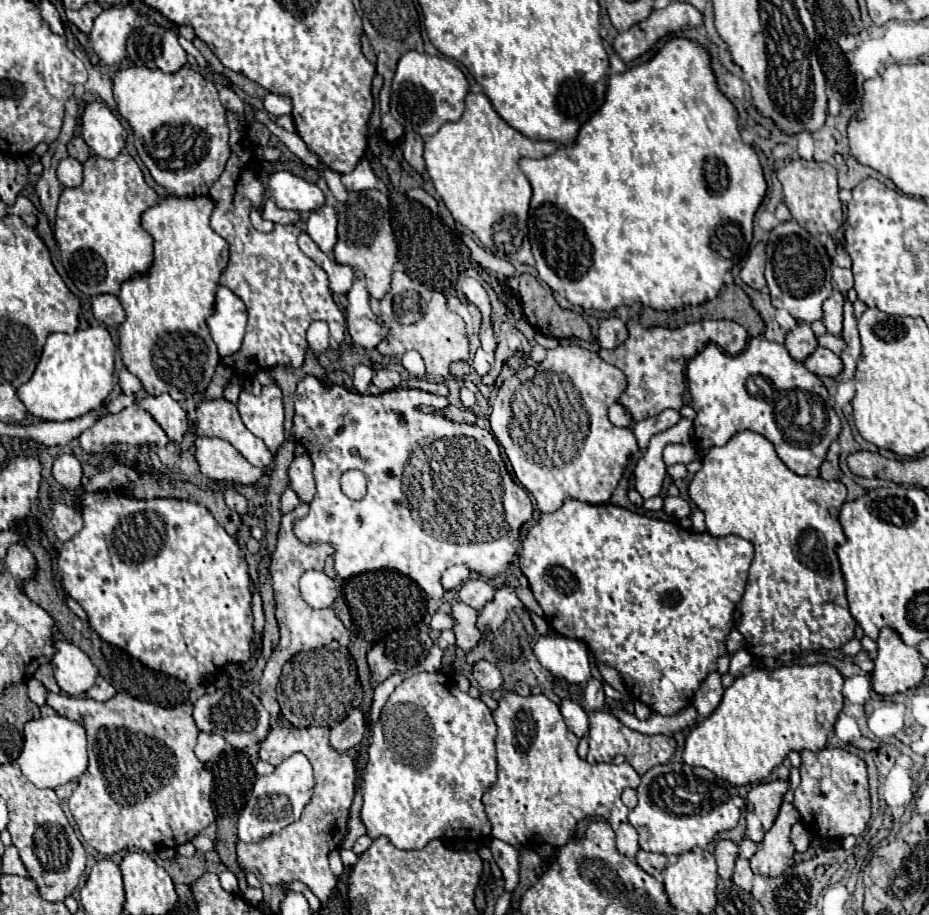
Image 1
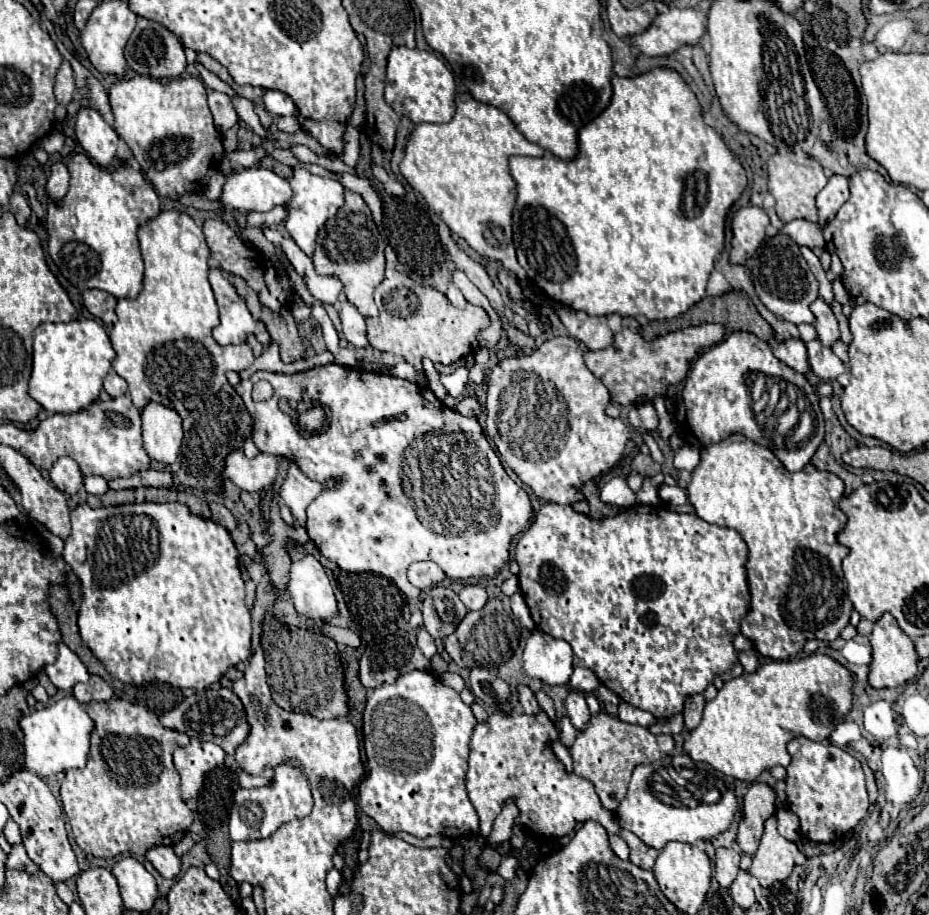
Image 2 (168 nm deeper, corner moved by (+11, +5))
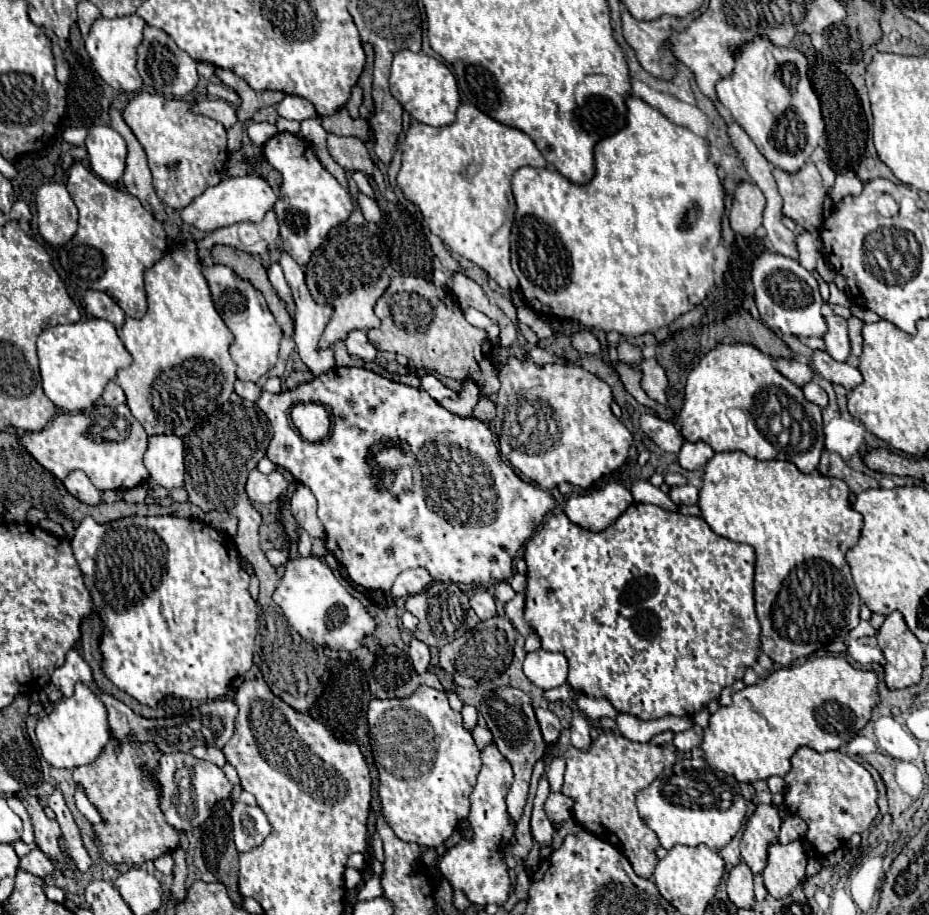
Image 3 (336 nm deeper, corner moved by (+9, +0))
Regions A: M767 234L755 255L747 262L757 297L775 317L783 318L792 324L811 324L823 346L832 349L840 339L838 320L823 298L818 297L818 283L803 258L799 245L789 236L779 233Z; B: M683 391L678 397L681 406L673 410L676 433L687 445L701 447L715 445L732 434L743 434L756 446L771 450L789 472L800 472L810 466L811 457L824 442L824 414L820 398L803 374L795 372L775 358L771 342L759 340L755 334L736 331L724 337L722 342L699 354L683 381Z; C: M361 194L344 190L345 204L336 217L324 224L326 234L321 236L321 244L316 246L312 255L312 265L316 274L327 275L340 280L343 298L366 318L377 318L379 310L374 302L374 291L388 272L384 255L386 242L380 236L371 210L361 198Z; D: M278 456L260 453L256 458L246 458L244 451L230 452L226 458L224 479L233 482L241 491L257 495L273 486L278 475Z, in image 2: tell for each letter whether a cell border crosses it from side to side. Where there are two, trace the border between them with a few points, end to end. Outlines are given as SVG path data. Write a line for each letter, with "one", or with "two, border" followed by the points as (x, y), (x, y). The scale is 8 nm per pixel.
A: two, border (817, 296), (809, 307), (815, 319), (814, 324)
B: one
C: one
D: one

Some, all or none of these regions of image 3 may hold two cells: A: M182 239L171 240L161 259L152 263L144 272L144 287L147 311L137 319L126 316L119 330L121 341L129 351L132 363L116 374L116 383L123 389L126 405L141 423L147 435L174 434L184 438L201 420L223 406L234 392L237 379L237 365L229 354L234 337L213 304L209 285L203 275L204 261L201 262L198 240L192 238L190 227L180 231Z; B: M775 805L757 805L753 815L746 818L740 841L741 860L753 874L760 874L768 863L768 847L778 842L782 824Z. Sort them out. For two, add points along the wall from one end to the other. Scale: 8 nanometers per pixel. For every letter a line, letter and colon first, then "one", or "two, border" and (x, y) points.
A: one
B: one

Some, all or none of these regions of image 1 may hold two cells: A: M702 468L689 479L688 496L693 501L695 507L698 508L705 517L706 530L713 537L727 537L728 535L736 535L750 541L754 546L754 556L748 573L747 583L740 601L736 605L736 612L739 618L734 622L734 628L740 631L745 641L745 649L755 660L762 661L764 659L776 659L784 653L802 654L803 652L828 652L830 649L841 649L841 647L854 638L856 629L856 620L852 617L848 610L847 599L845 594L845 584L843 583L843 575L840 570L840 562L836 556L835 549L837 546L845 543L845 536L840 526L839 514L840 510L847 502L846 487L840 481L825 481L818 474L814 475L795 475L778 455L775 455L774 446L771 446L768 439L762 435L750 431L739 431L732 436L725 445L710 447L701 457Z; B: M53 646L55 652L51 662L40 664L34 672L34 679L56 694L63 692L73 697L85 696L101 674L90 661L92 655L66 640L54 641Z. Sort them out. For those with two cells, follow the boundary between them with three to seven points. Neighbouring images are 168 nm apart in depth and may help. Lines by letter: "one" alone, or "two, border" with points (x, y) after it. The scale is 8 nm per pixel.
A: one
B: two, border (51, 662), (54, 680), (61, 691)

